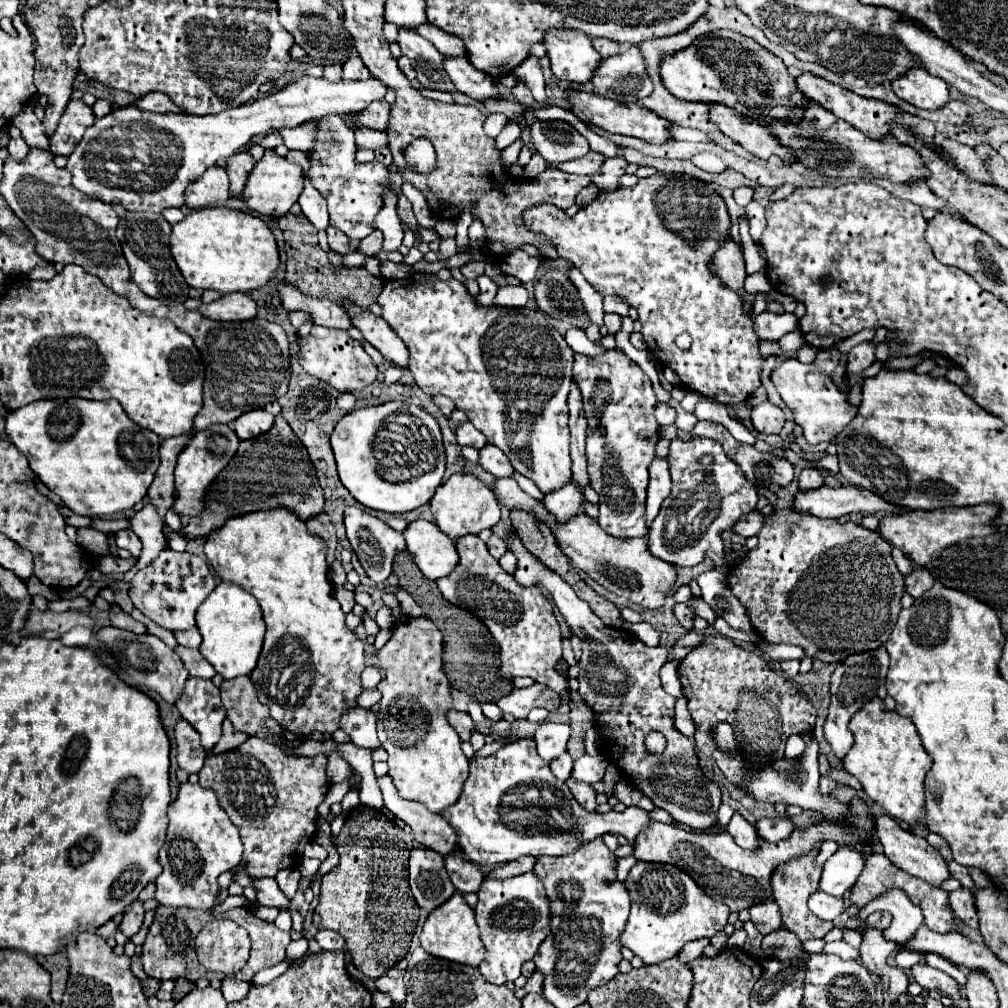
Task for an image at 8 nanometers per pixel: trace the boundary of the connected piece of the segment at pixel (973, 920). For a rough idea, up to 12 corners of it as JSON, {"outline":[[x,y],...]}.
{"outline":[[968,888],[950,892],[948,902],[958,920],[978,928],[976,906]]}

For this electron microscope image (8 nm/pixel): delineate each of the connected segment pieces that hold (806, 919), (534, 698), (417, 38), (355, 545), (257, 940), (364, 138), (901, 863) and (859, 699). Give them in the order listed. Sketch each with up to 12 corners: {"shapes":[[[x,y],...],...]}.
{"shapes":[[[812,854],[774,870],[772,894],[784,928],[800,940],[824,938],[834,928],[808,910],[820,888]],[[548,686],[512,690],[496,702],[516,720],[532,708],[558,710],[560,696]],[[398,28],[396,42],[418,72],[418,84],[454,90],[442,56],[416,30]],[[354,506],[346,508],[346,534],[364,572],[382,584],[402,532]],[[248,908],[222,914],[248,930],[252,952],[234,976],[252,982],[286,958],[290,934]],[[356,130],[358,148],[388,146],[386,132]],[[886,814],[874,816],[884,856],[900,870],[940,886],[944,858]],[[888,652],[848,656],[830,682],[824,738],[844,760],[850,718],[886,682]]]}

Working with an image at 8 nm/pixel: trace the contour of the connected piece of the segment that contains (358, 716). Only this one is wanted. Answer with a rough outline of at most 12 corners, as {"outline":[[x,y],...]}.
{"outline":[[366,708],[348,710],[340,728],[352,742],[378,748],[376,714]]}

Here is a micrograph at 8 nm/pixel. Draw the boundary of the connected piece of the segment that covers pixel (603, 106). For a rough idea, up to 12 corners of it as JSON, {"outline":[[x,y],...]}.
{"outline":[[568,92],[572,112],[590,126],[656,144],[672,122],[638,102]]}

